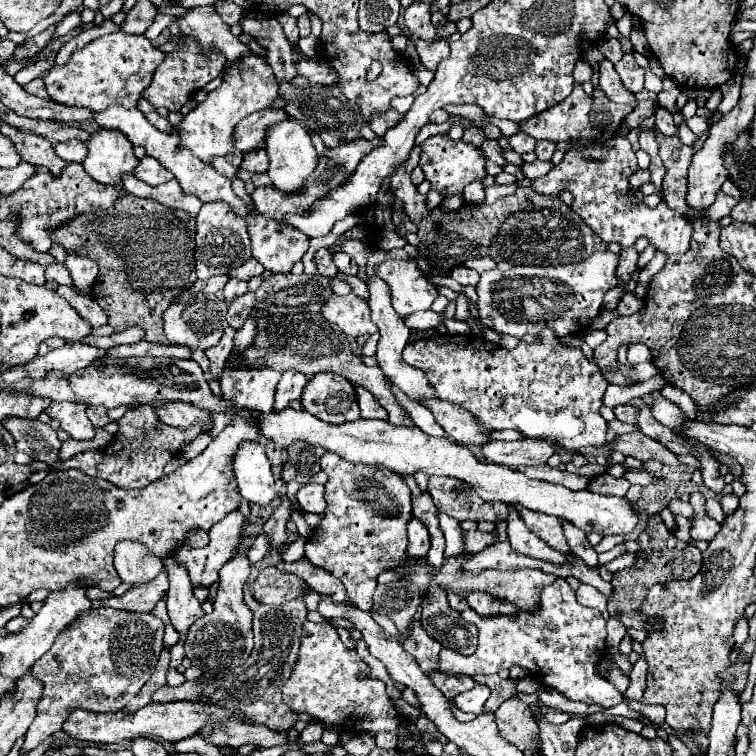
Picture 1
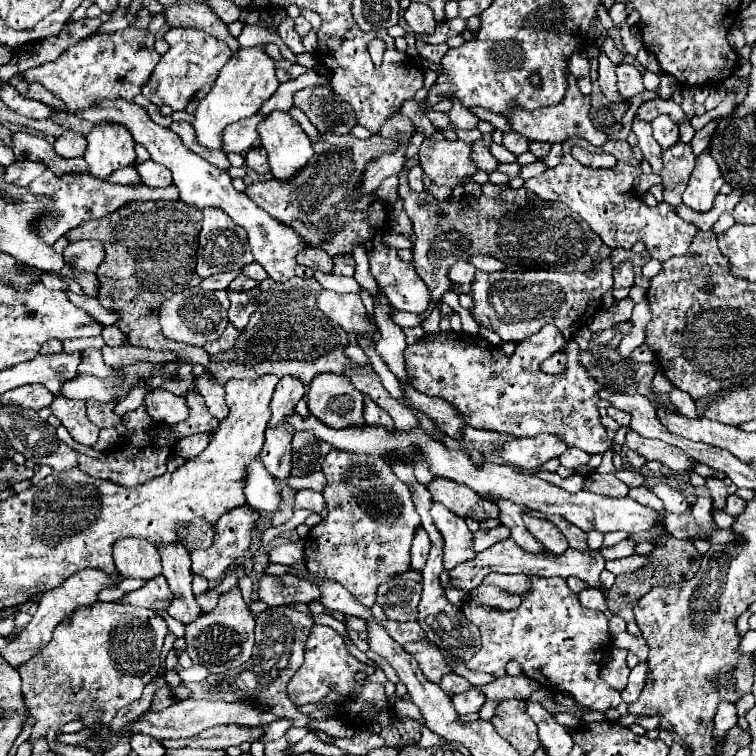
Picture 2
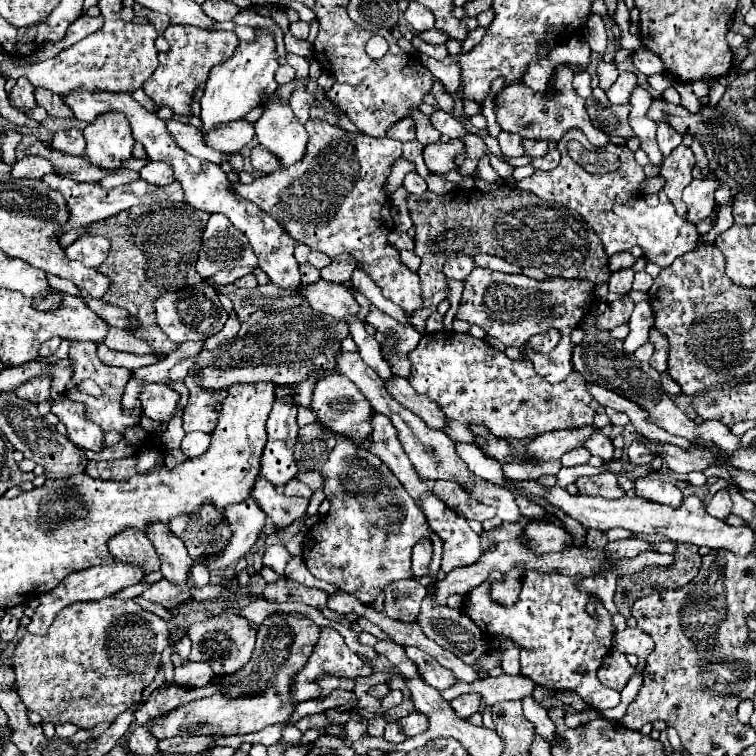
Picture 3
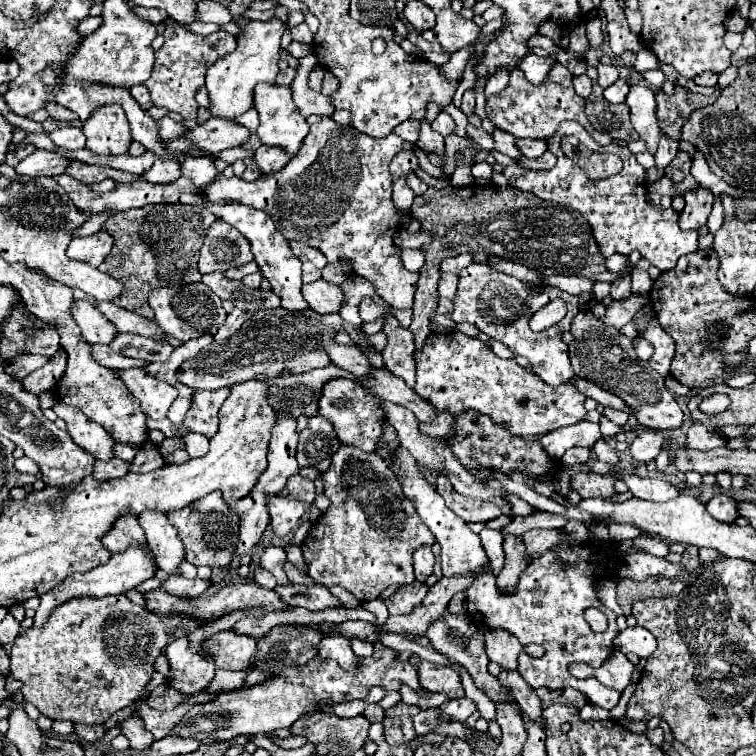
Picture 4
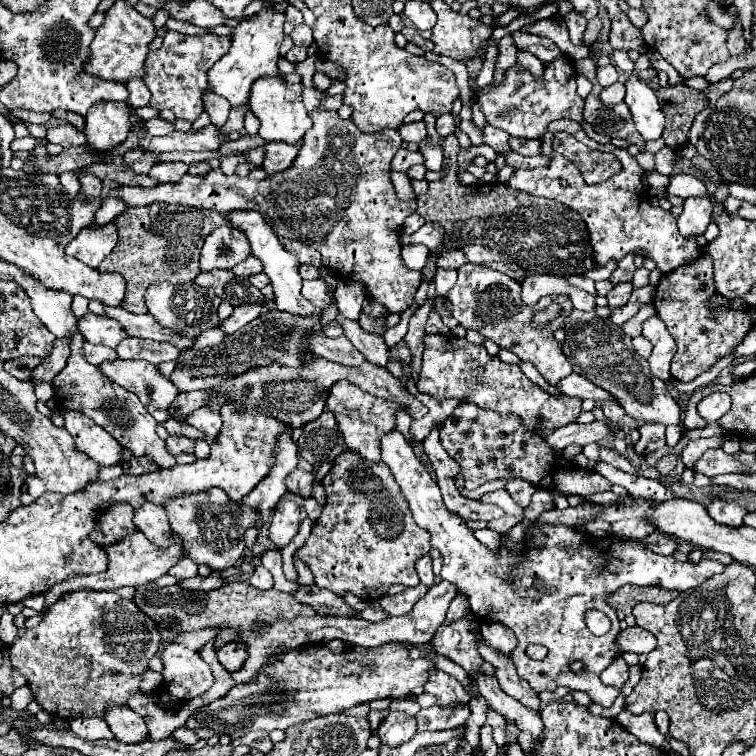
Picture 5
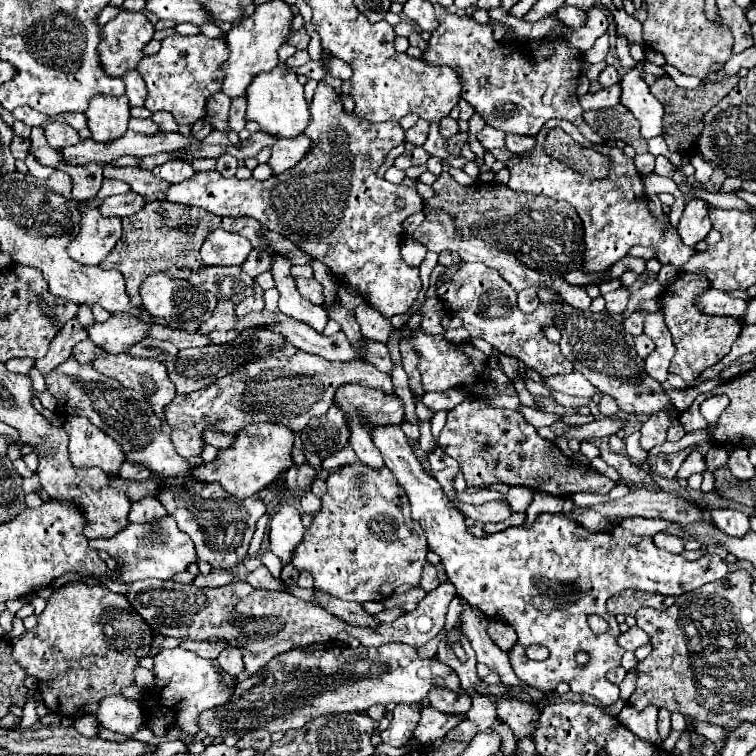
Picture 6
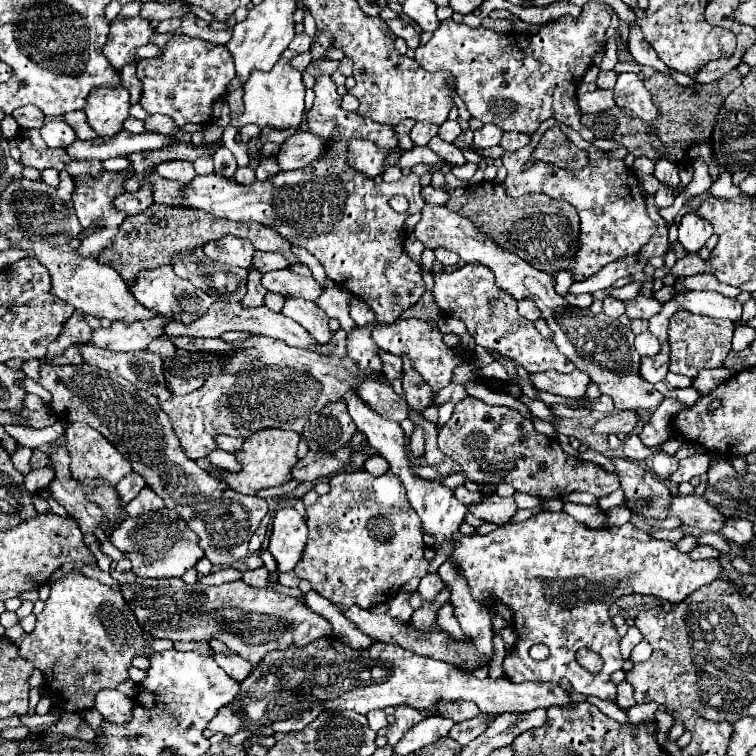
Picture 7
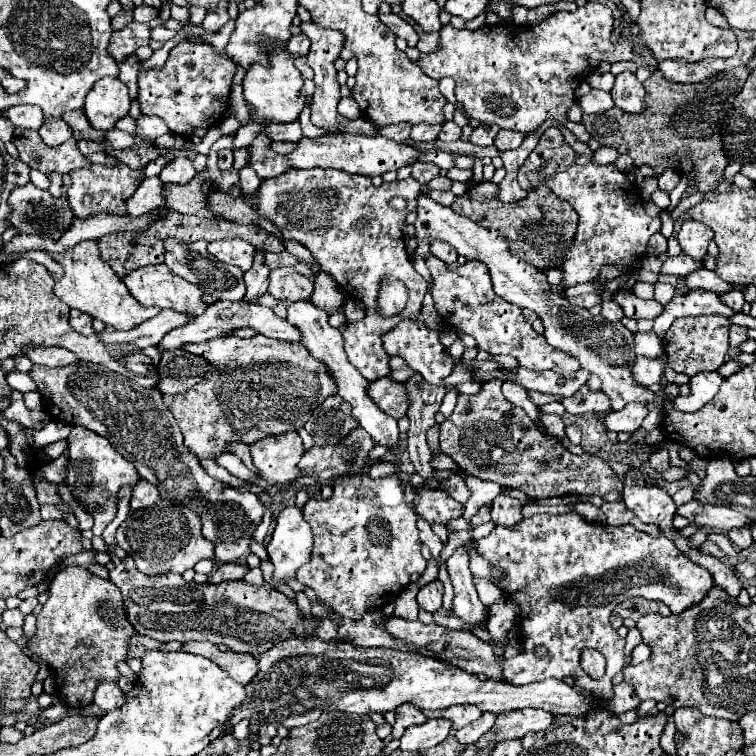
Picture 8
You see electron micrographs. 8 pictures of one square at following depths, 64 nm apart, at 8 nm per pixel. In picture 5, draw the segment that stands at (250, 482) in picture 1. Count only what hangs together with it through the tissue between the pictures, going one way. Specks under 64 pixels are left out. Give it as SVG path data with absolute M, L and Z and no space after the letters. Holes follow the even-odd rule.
M282 500L276 506L272 522L270 522L270 530L268 530L270 532L268 538L272 540L276 550L282 550L298 534L300 512L302 512L300 506L296 502L290 502L290 500Z

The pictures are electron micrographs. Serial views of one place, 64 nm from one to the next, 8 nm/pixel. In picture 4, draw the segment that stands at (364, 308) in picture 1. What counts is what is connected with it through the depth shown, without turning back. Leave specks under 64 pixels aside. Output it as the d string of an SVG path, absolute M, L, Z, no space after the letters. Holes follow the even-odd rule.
M316 280L310 284L302 286L302 294L306 298L306 302L310 304L312 310L316 310L318 314L332 314L332 312L340 312L340 304L344 300L344 294L340 290L340 286L330 284L326 280Z

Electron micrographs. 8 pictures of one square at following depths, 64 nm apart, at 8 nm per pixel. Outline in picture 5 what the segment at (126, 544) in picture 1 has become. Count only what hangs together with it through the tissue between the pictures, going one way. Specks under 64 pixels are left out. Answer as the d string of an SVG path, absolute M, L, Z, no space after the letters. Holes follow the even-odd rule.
M124 502L110 504L98 516L96 528L90 532L90 538L100 546L122 540L124 536L128 536L128 532L136 530L136 526L132 524L132 514L134 514L134 508L130 504L124 504Z

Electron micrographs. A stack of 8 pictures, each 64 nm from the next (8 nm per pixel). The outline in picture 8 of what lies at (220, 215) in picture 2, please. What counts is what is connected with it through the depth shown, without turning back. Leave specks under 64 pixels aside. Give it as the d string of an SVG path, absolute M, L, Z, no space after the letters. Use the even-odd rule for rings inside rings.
M226 238L226 240L216 240L208 244L208 252L222 264L232 264L238 266L242 272L250 270L252 262L254 262L254 254L256 250L240 240L240 238Z

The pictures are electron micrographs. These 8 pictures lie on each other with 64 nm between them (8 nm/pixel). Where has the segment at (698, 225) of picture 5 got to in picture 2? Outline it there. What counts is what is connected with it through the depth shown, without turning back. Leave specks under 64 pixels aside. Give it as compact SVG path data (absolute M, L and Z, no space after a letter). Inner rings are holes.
M706 150L696 158L696 168L682 194L682 202L696 212L708 212L722 184L724 178L720 176L718 164L712 160L710 152Z

